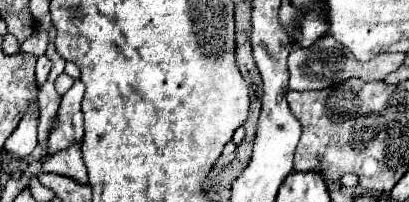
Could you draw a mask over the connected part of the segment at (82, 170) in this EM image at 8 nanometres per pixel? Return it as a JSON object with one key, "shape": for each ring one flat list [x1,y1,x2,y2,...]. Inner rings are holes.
{"shape":[[73,142,69,148,51,154,49,158,41,160,41,172,55,172,69,178,75,178,77,182,87,182,87,168,81,158,81,148,77,142]]}

